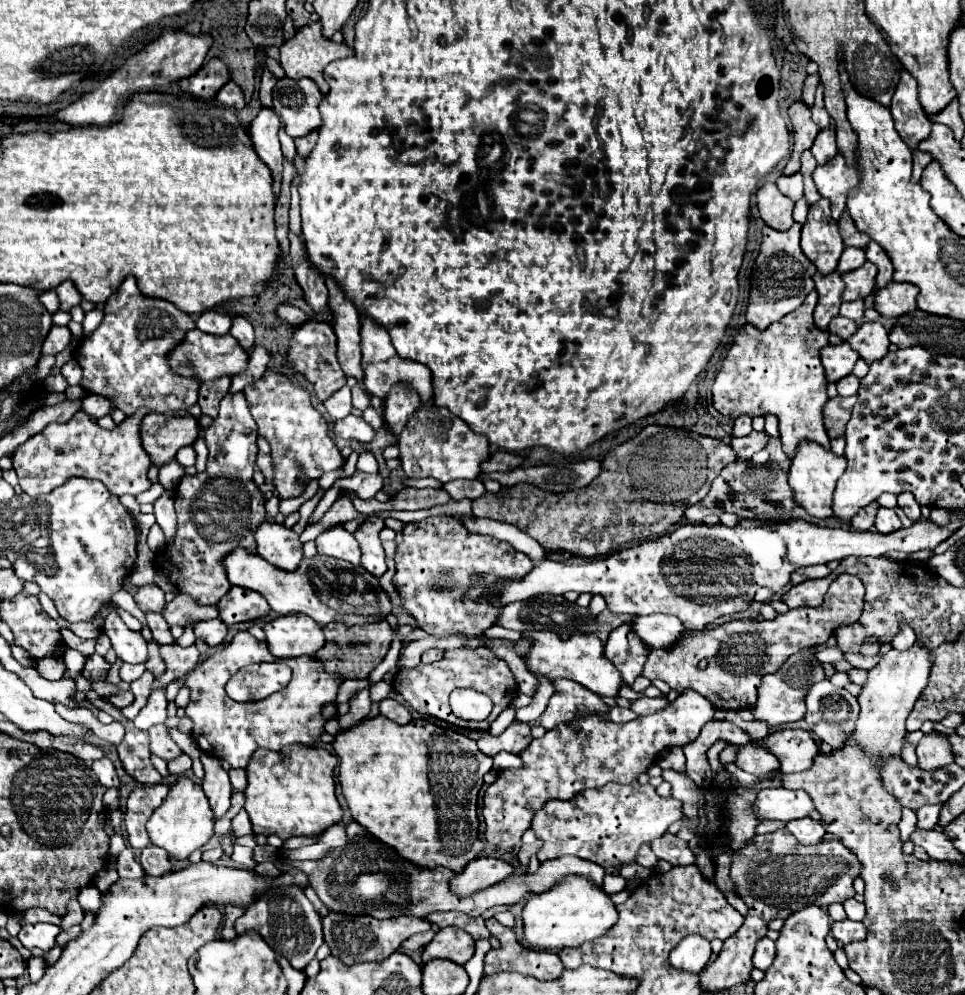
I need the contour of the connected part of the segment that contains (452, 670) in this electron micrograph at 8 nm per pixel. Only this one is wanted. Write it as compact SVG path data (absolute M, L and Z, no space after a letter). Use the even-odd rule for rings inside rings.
M480 646L474 650L462 648L462 650L448 650L444 652L444 658L432 664L418 664L414 668L400 668L400 672L394 678L394 688L402 694L402 698L406 700L406 704L410 704L418 714L422 716L434 716L440 720L446 720L454 726L462 726L462 728L474 728L474 730L486 730L490 726L490 722L506 708L512 704L514 696L518 694L516 688L516 678L512 674L512 670L508 668L506 662L498 660L488 648ZM454 688L476 688L484 694L488 694L494 702L494 710L488 716L488 720L484 722L470 722L470 720L460 720L452 714L450 704L448 704L448 696Z

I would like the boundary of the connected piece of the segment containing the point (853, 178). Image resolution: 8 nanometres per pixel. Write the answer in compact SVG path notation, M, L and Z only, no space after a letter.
M836 154L824 166L816 166L812 178L818 192L830 200L832 218L838 220L846 210L846 200L850 192L858 186L858 170L850 166L842 154Z

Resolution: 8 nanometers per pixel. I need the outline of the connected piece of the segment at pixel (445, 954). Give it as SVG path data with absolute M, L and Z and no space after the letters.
M458 926L438 930L434 940L422 952L422 964L434 958L446 958L456 964L466 964L474 956L474 940Z

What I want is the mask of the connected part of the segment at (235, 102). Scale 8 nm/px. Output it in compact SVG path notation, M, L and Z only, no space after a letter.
M234 80L224 84L224 88L216 94L216 102L220 102L222 106L232 106L236 110L242 110L246 106L244 92L242 92L242 88Z

